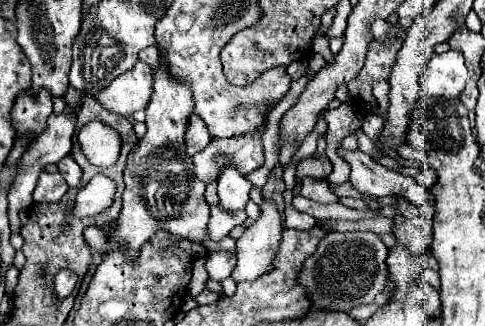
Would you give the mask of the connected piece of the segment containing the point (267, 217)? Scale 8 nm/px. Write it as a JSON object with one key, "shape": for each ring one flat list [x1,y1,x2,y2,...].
{"shape":[[265,198,261,202,261,216,237,240,237,266,231,274,235,282,255,280,271,270,271,260,281,244,281,218,277,202]]}

